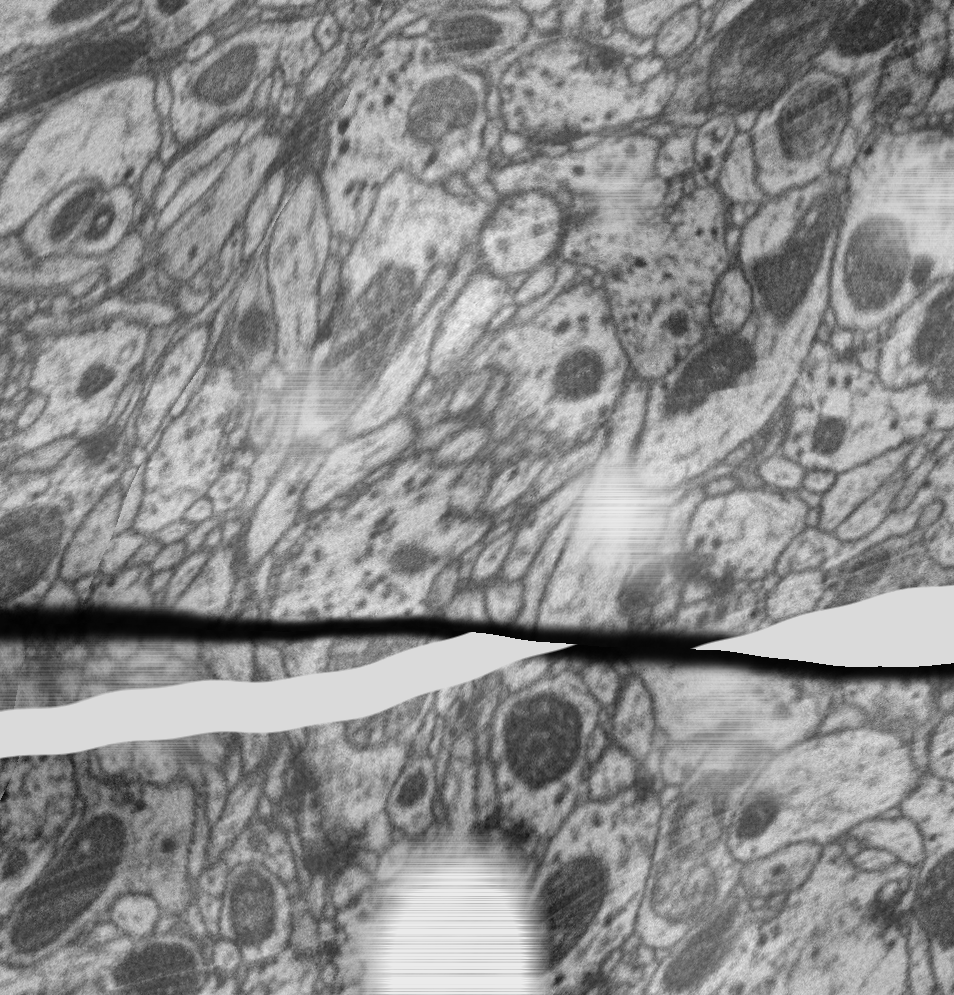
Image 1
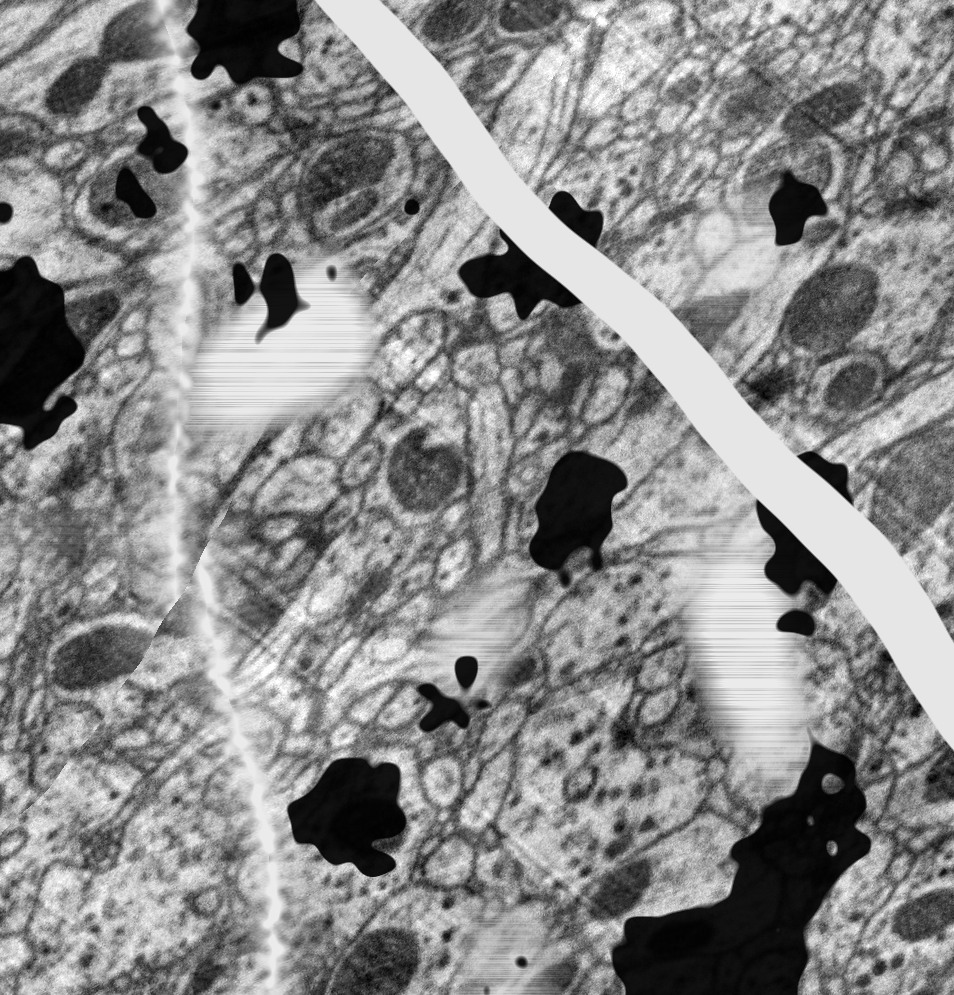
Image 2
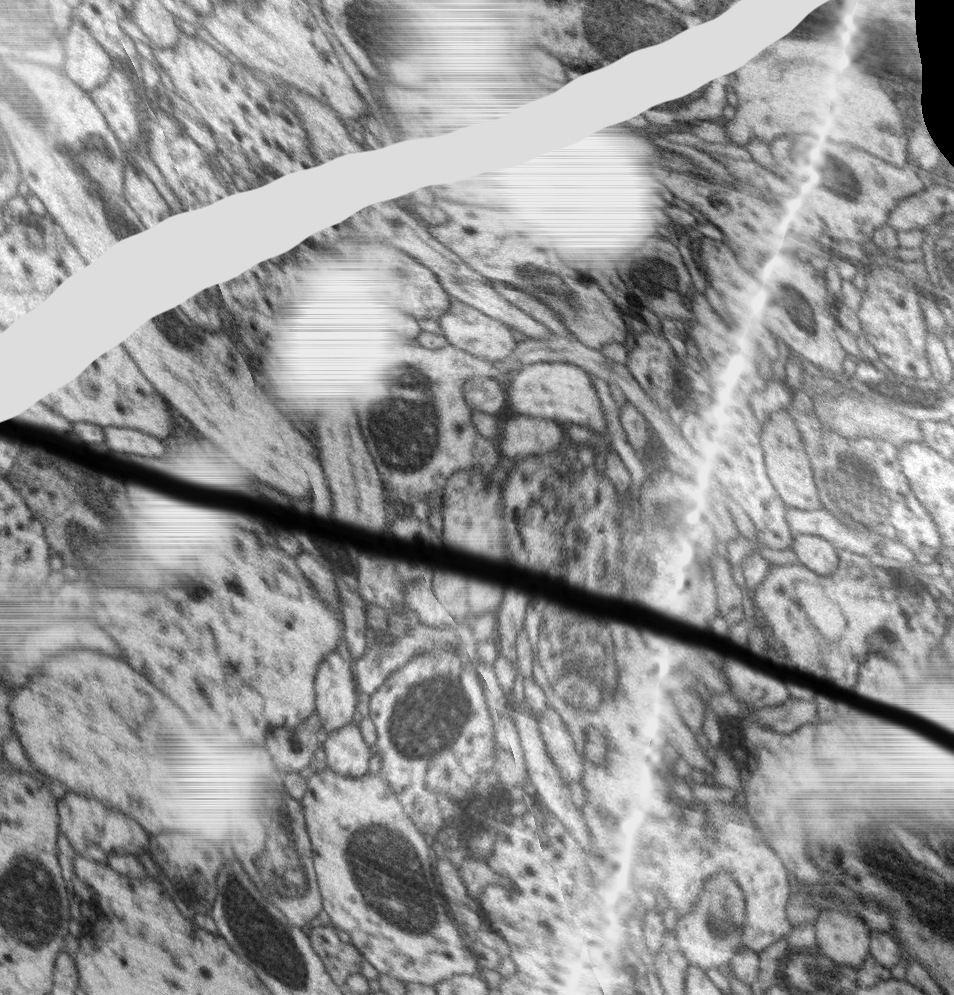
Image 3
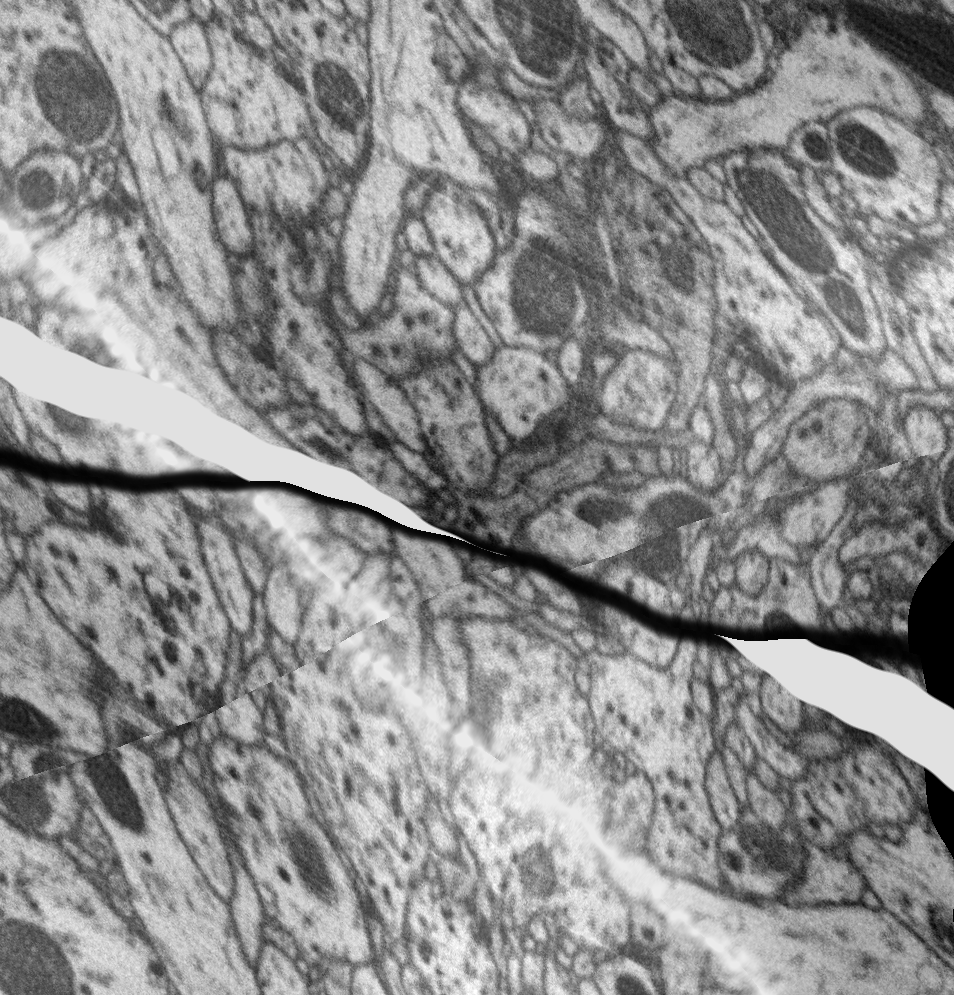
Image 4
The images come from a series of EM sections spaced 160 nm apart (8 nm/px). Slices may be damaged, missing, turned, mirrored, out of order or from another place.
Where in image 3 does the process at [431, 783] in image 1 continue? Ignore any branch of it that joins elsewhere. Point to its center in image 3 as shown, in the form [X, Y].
[558, 748]

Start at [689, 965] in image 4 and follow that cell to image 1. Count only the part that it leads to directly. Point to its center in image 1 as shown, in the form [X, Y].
[135, 915]

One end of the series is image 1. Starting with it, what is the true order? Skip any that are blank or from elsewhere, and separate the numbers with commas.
1, 3, 2, 4

